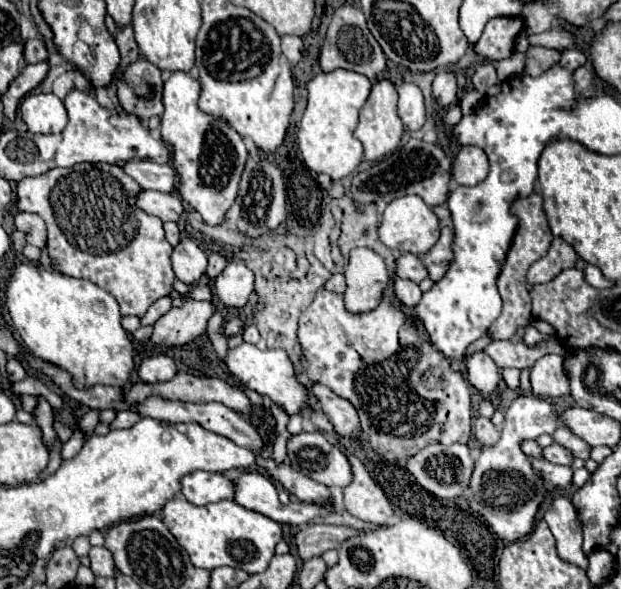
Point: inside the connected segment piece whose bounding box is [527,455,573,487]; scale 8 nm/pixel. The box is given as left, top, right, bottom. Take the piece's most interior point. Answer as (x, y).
(555, 474)

